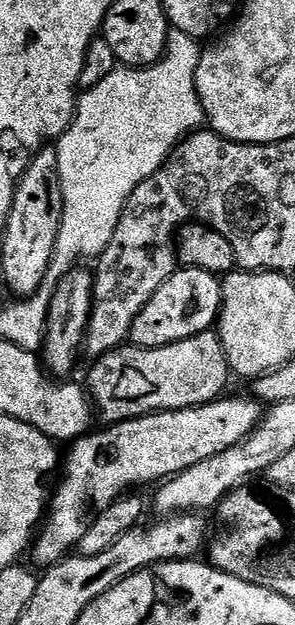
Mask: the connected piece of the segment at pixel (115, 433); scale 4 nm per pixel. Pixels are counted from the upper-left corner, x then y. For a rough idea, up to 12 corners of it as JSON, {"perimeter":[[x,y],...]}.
{"perimeter":[[253,398],[114,422],[73,441],[35,562],[77,549],[129,488],[249,438]]}

